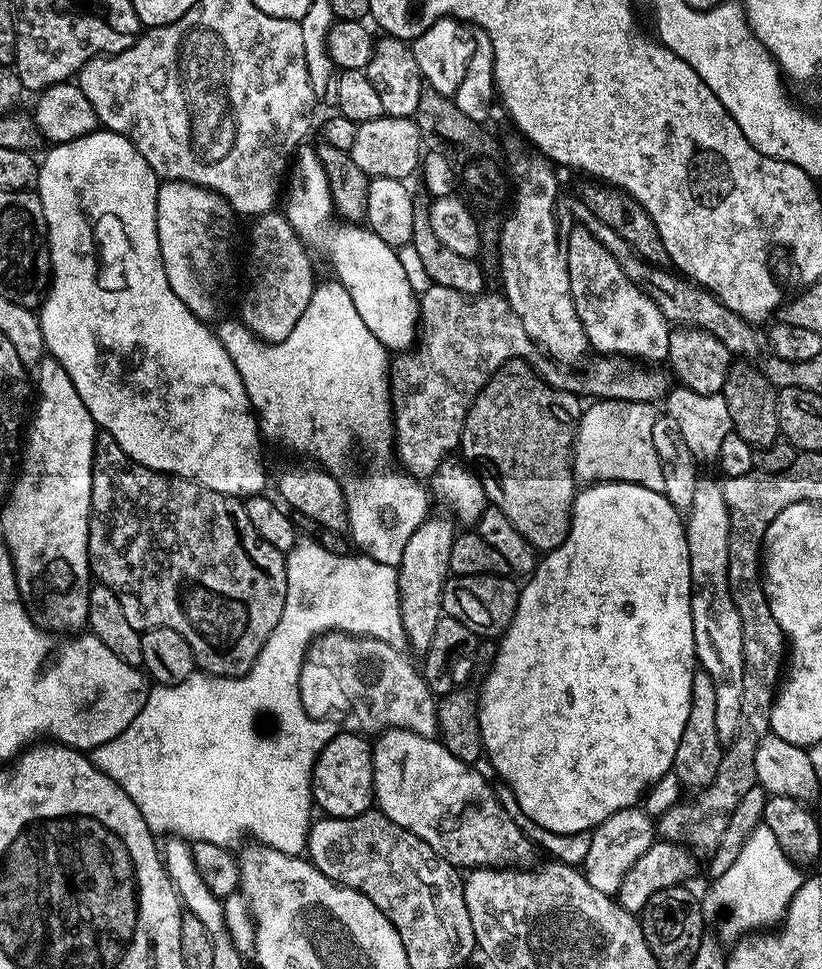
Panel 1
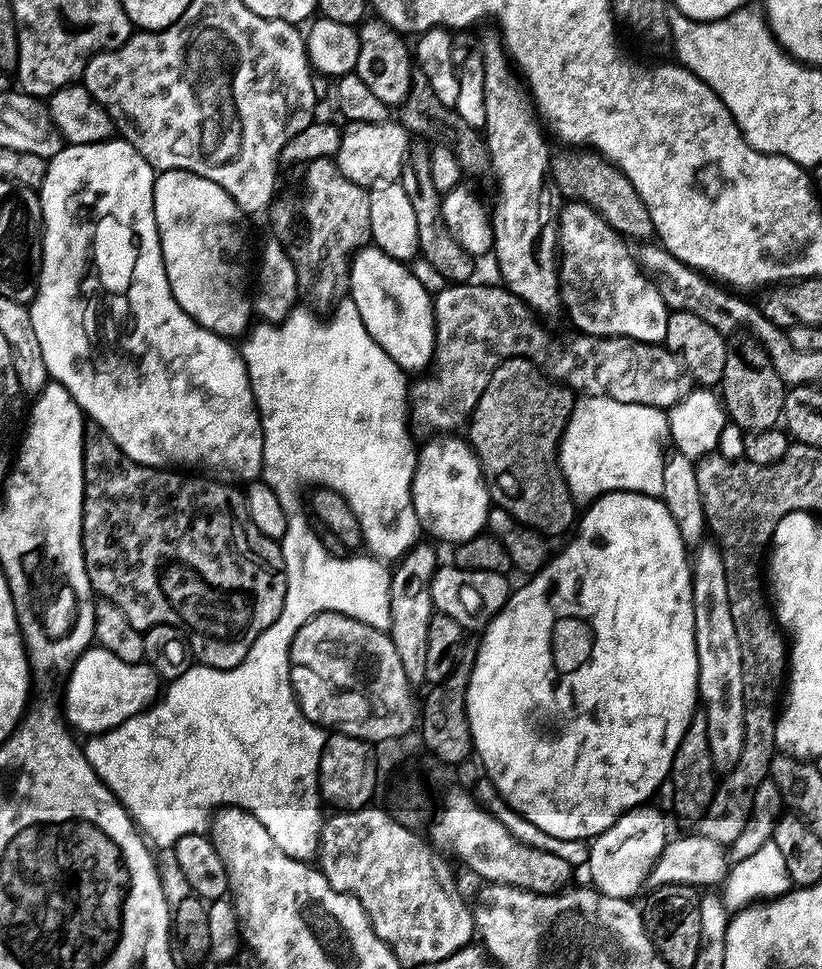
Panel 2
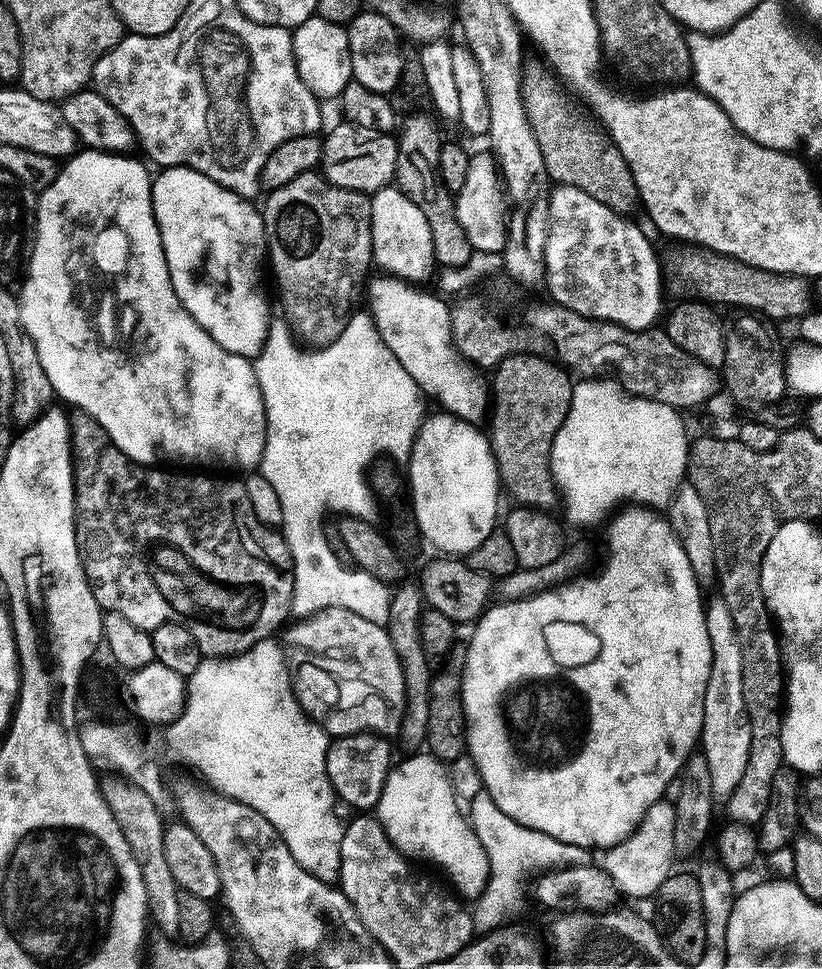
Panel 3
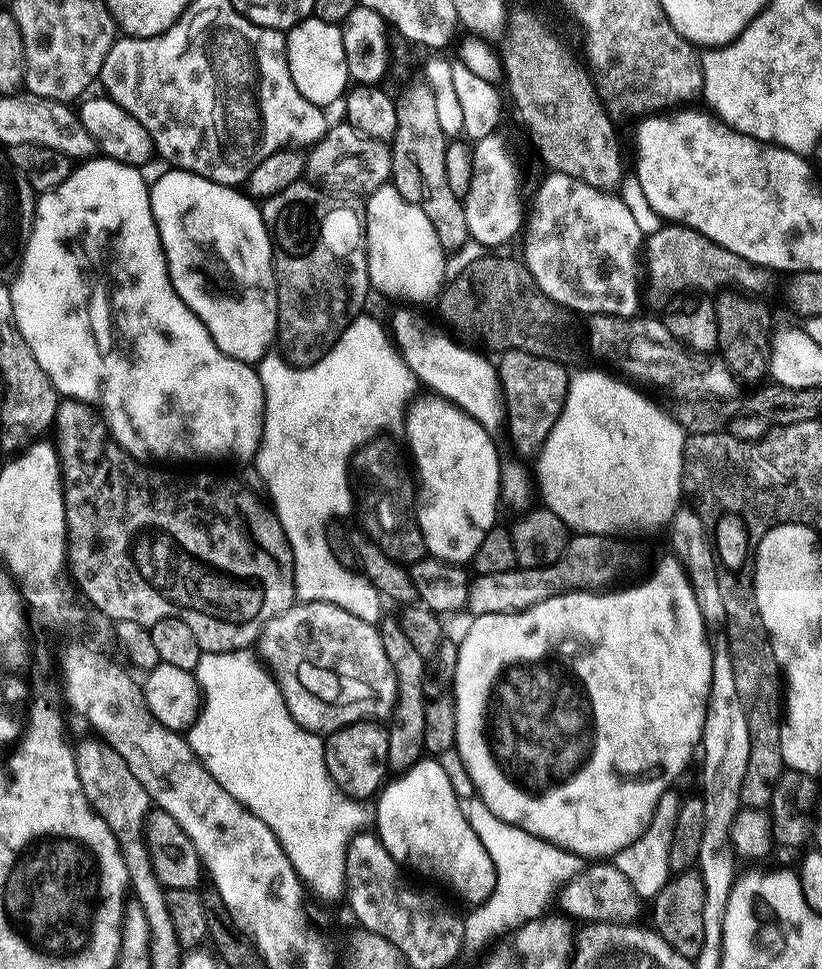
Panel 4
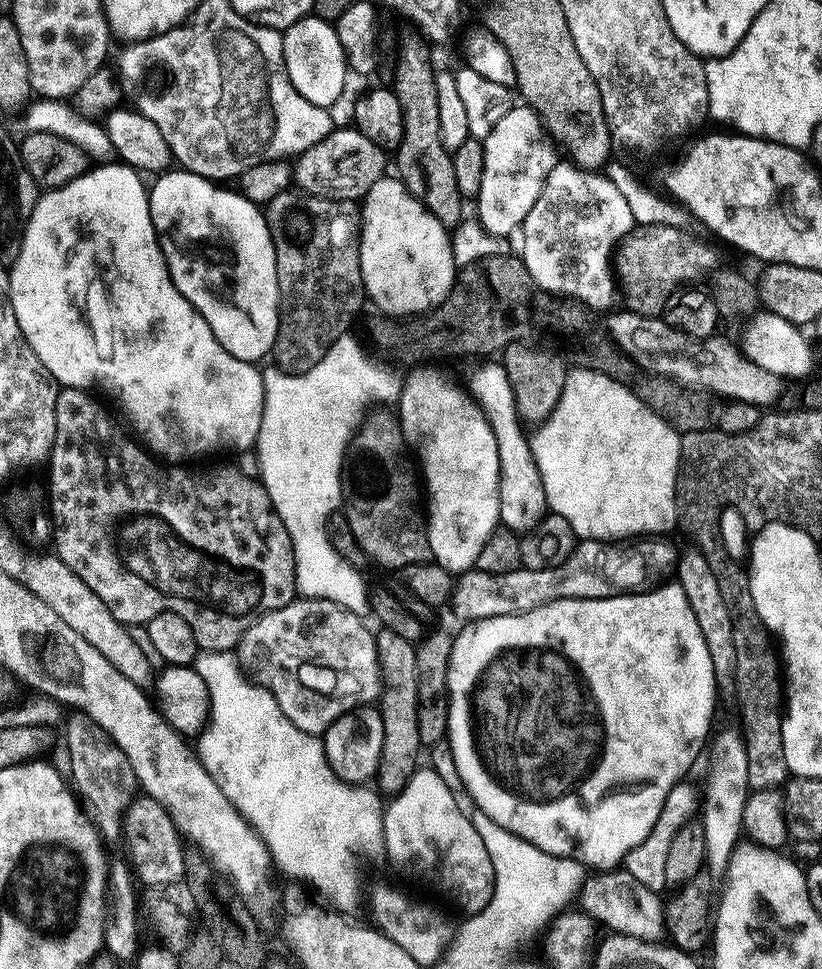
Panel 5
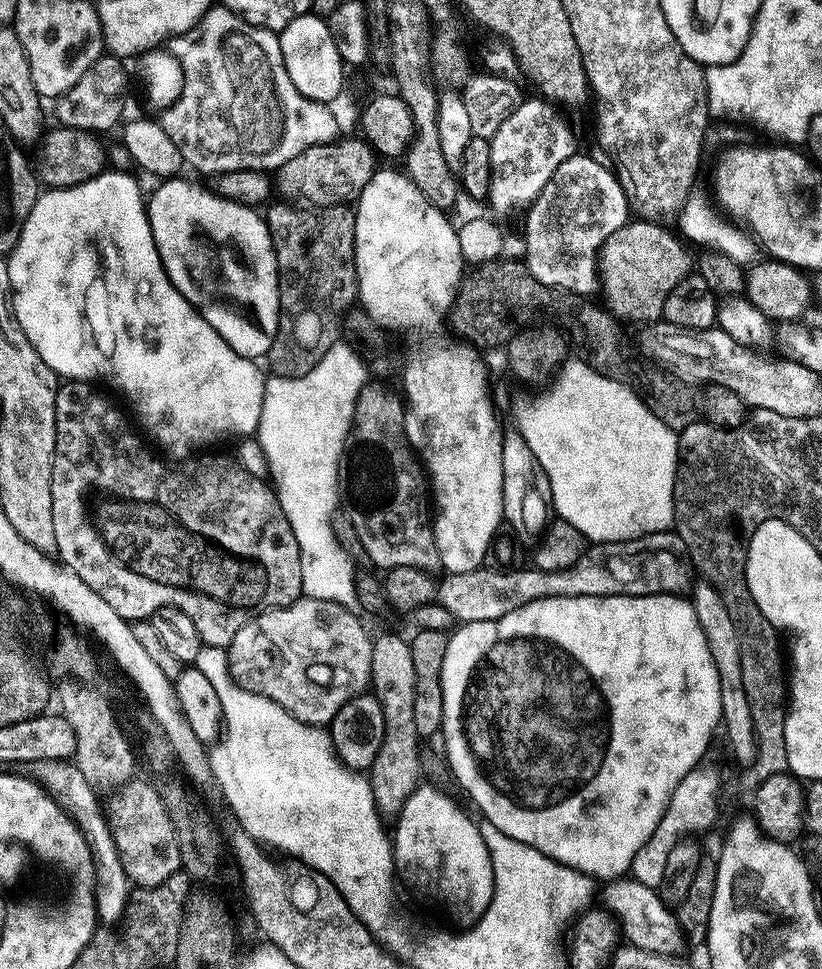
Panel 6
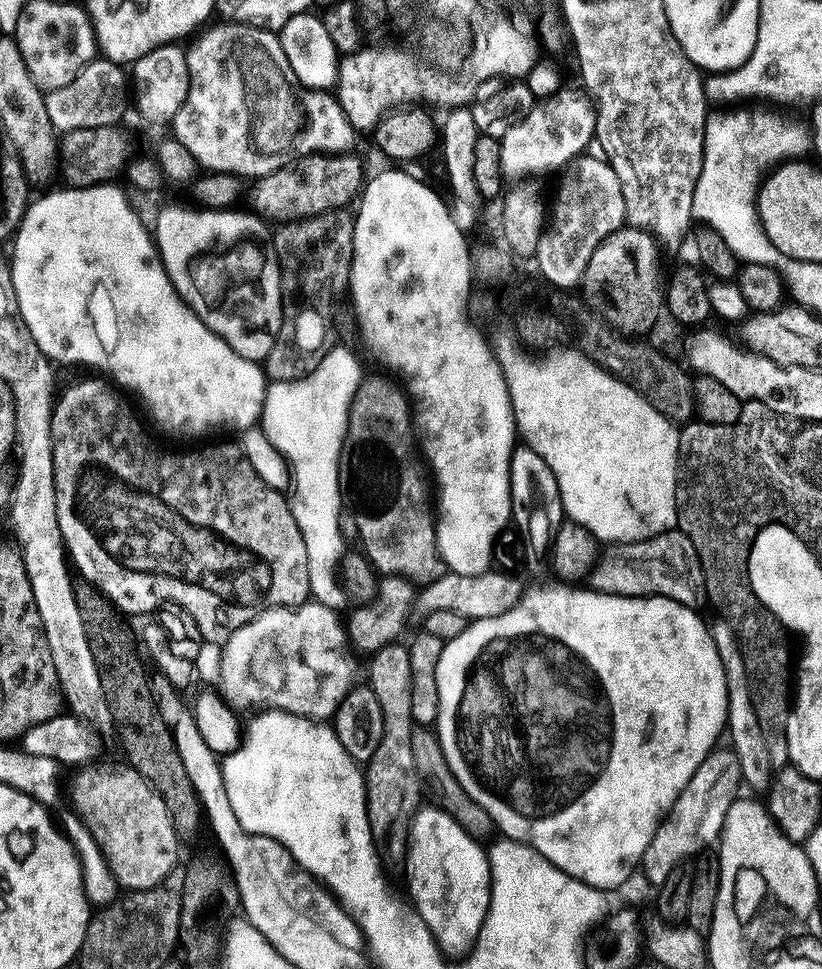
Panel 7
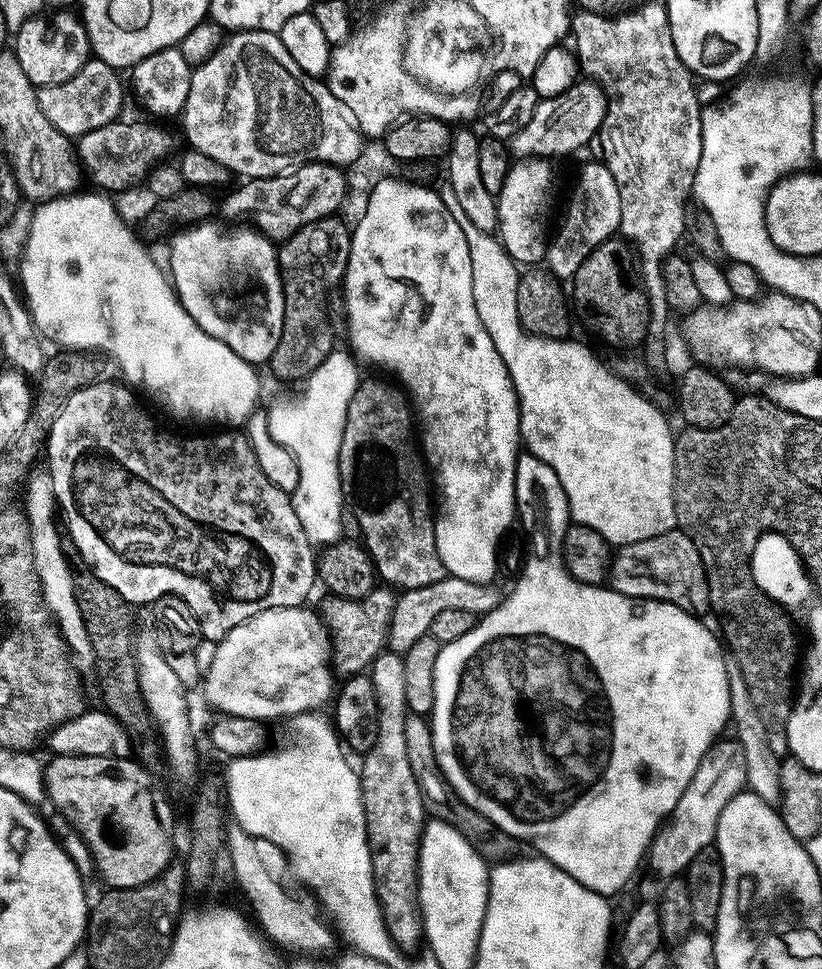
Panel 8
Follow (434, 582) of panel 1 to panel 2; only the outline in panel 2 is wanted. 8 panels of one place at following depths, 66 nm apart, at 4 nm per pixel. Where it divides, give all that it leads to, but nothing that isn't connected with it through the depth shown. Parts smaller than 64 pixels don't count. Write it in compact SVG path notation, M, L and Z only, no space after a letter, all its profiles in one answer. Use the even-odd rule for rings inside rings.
M417 542L391 569L390 635L398 658L402 658L402 670L406 670L406 678L413 686L423 685L426 681L426 638L430 634L430 618L434 615L430 586L437 567L435 550L424 542Z

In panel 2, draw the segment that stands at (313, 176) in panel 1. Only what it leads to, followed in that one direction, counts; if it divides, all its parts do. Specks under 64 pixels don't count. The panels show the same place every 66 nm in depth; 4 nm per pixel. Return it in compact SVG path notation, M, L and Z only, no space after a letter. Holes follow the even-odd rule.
M372 244L361 248L353 256L349 268L348 296L354 302L367 333L398 367L408 374L420 374L429 367L436 341L433 297L403 261L390 258Z

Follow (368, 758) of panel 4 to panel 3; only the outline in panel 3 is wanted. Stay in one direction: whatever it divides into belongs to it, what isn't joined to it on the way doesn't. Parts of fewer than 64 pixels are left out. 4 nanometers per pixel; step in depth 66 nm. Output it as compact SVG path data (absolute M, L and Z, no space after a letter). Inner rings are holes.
M359 732L353 736L337 736L328 745L326 774L332 783L337 801L349 804L352 810L372 810L380 801L384 783L393 767L392 748L387 739L371 732Z

